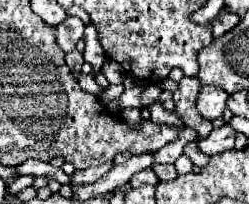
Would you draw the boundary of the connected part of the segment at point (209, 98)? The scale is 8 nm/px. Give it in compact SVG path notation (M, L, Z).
M201 86L199 96L197 96L197 110L205 120L215 120L221 118L225 112L225 100L227 100L227 92L223 92L223 88L215 88L215 86Z

